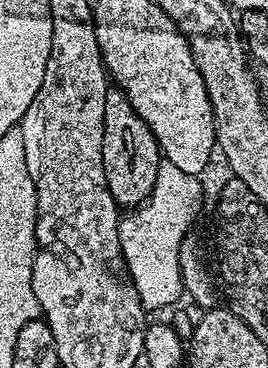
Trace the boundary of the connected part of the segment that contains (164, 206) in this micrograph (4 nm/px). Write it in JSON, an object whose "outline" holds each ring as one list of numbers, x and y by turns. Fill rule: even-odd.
{"outline":[[162,161,152,196,120,220,122,263,145,312,168,307,176,298,181,298,184,282,180,279,180,249,185,246,184,234,200,207,200,182,197,176,182,173,178,165]]}

